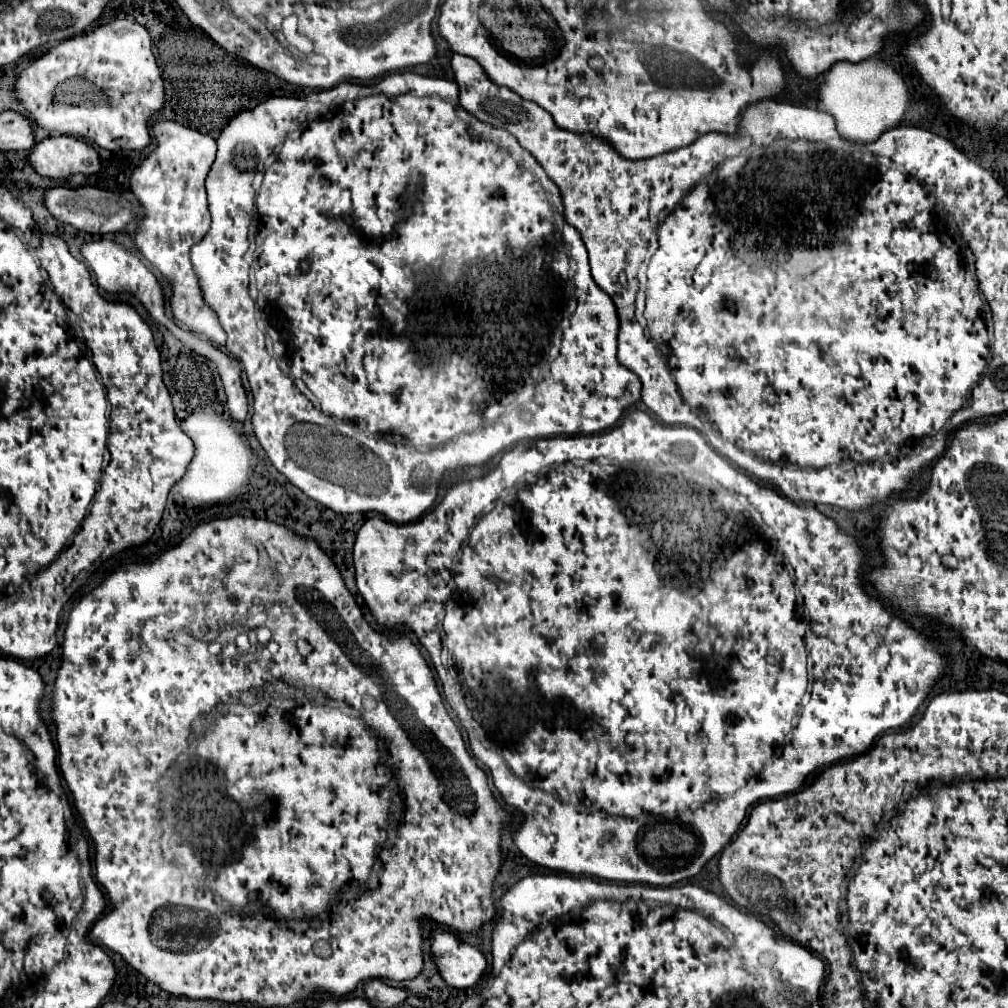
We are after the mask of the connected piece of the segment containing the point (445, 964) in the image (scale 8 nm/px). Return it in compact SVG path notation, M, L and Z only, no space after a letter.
M434 933L432 953L438 961L440 975L444 981L456 989L468 989L476 985L486 967L486 957L472 945L458 941L452 933Z

